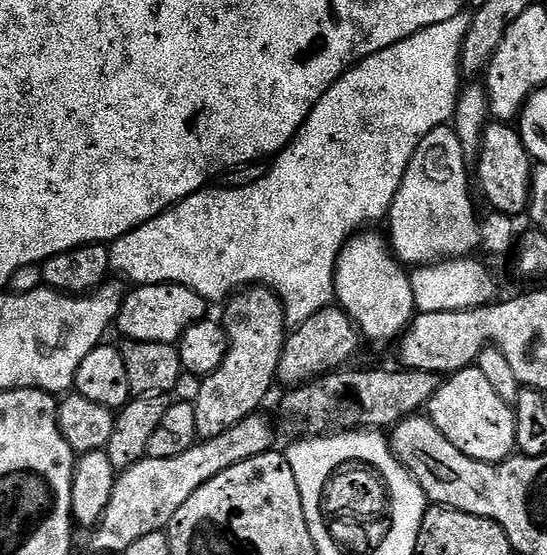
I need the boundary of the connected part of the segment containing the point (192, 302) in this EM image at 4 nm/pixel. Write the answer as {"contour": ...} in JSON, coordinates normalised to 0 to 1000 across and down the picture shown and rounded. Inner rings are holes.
{"contour":[[[289,510],[287,514],[249,515],[234,523],[225,535],[225,548],[218,559],[214,577],[214,596],[225,602],[227,613],[249,611],[250,614],[280,614],[282,618],[325,620],[329,607],[346,593],[346,586],[366,582],[367,577],[380,573],[382,548],[378,541],[366,535],[358,524],[346,521],[338,514],[322,510]]]}

